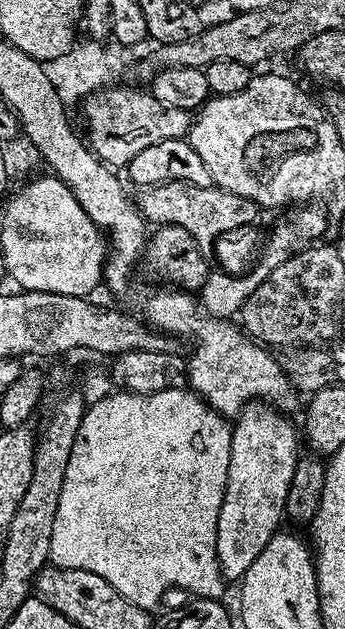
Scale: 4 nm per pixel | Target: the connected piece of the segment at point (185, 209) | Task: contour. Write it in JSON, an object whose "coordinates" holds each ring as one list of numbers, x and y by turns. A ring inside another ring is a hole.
{"coordinates":[[162,182,159,186,148,187,142,194,145,195,139,198,139,209,146,223,154,227,184,228,186,232,191,232,195,244,199,244,199,248,206,252,212,251,213,242,223,232,240,226,252,226,258,221,257,203,220,188,192,186,186,182]]}

